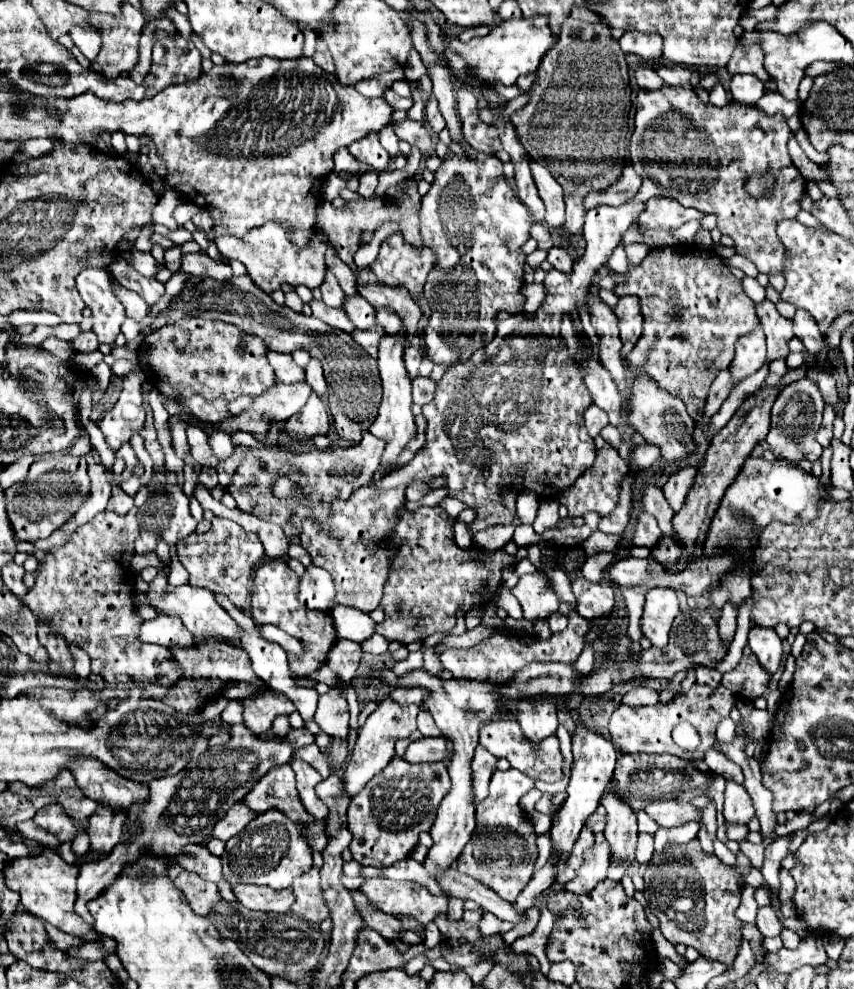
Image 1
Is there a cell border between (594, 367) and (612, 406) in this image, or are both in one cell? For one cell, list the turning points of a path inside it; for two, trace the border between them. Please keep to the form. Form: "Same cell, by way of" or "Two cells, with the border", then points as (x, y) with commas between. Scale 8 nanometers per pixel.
Same cell, by way of (602, 395)

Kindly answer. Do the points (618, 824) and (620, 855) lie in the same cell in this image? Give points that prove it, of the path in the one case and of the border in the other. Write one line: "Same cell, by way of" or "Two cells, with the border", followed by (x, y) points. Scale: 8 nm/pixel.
Same cell, by way of (619, 840)

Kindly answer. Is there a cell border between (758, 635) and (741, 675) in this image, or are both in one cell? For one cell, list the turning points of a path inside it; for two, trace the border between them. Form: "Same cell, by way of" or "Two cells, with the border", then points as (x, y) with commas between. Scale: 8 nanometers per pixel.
Two cells, with the border (748, 646), (751, 648), (751, 651), (753, 651), (753, 653), (755, 654), (755, 657), (757, 658), (759, 665), (771, 676)

